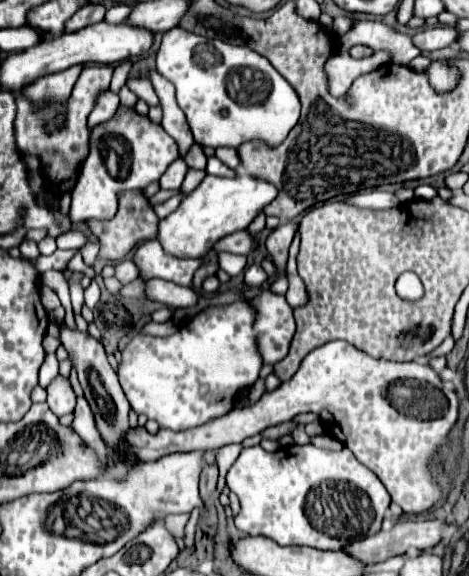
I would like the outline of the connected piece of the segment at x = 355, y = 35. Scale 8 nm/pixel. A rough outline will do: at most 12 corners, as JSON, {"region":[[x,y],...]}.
{"region":[[358,21],[340,51],[368,45],[408,65],[420,49],[408,35],[378,21]]}

